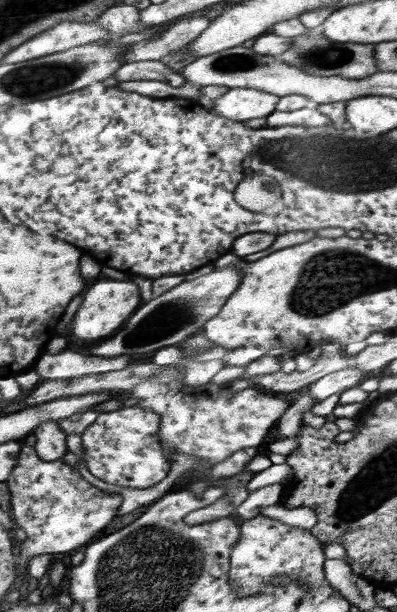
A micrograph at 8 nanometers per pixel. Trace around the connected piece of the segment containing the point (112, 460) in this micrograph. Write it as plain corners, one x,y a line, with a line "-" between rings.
137,405
98,413
81,434
82,459
87,471
105,483
131,487
131,489
148,489
163,481
173,466
159,443
159,426
158,413

